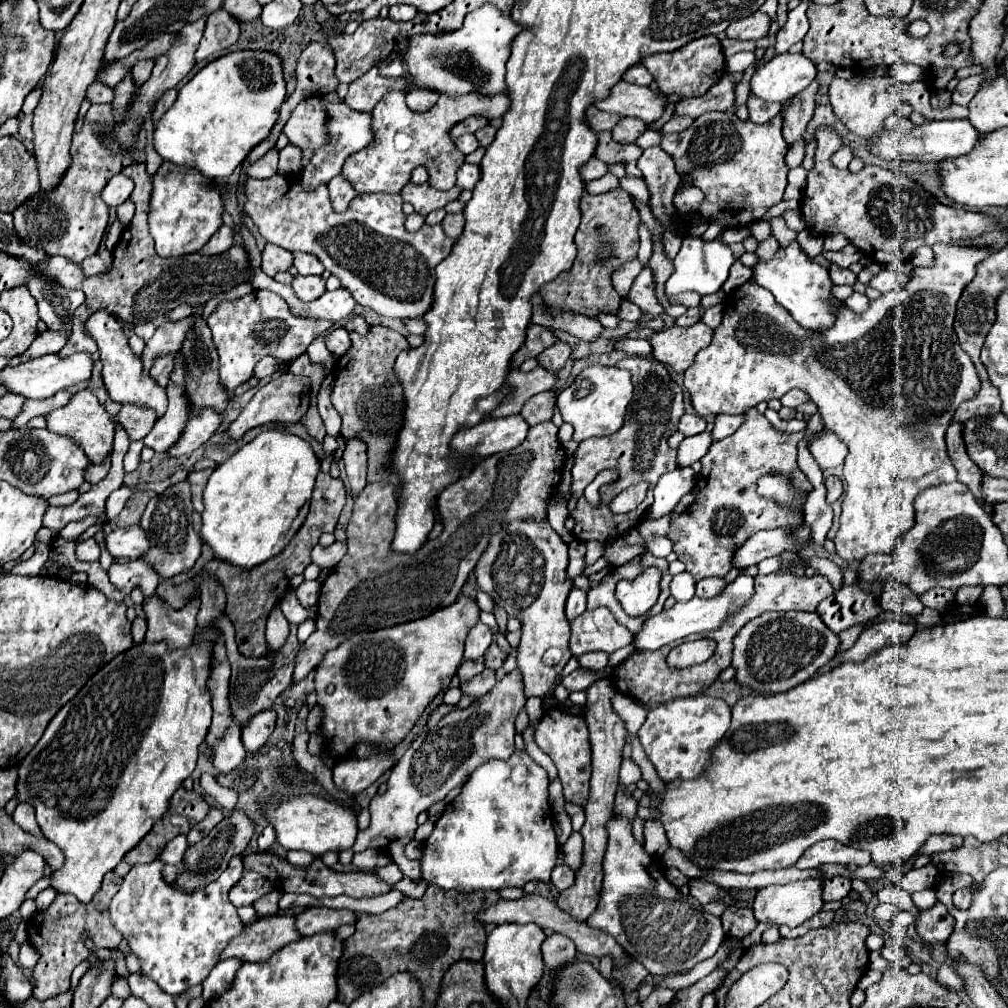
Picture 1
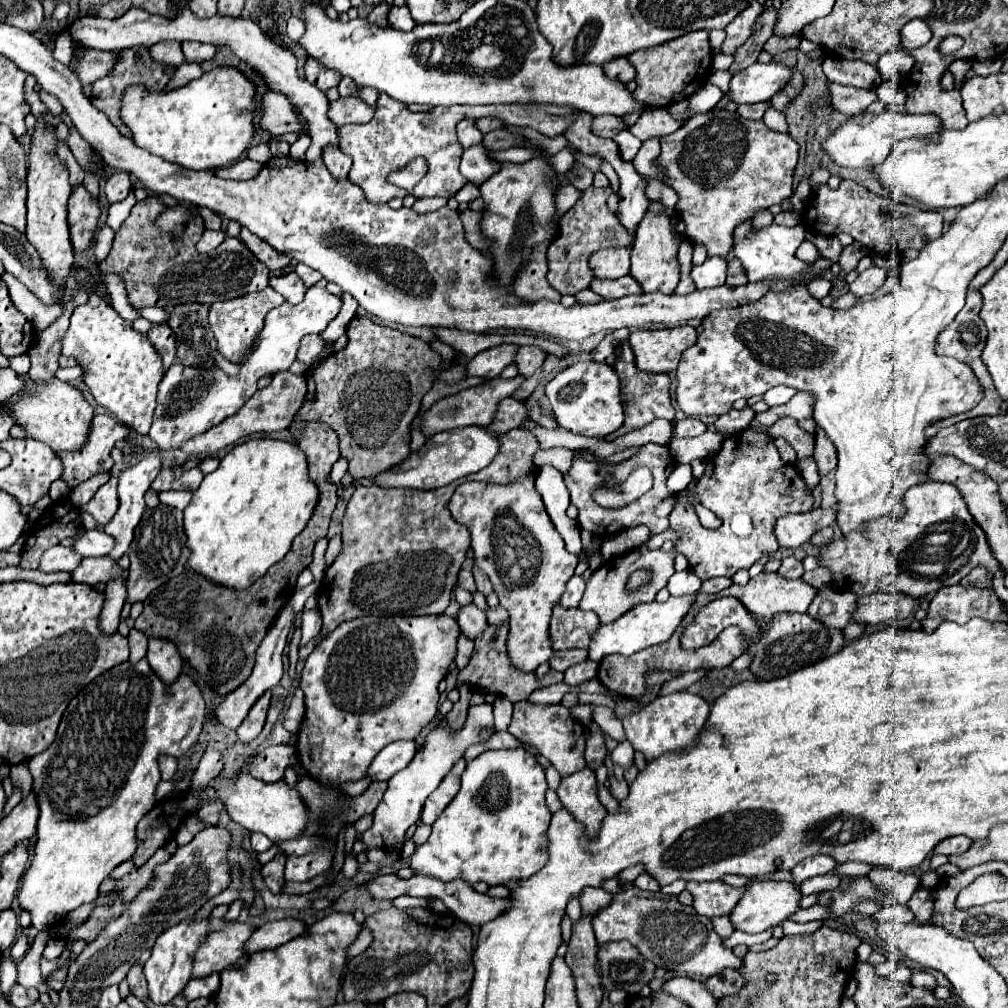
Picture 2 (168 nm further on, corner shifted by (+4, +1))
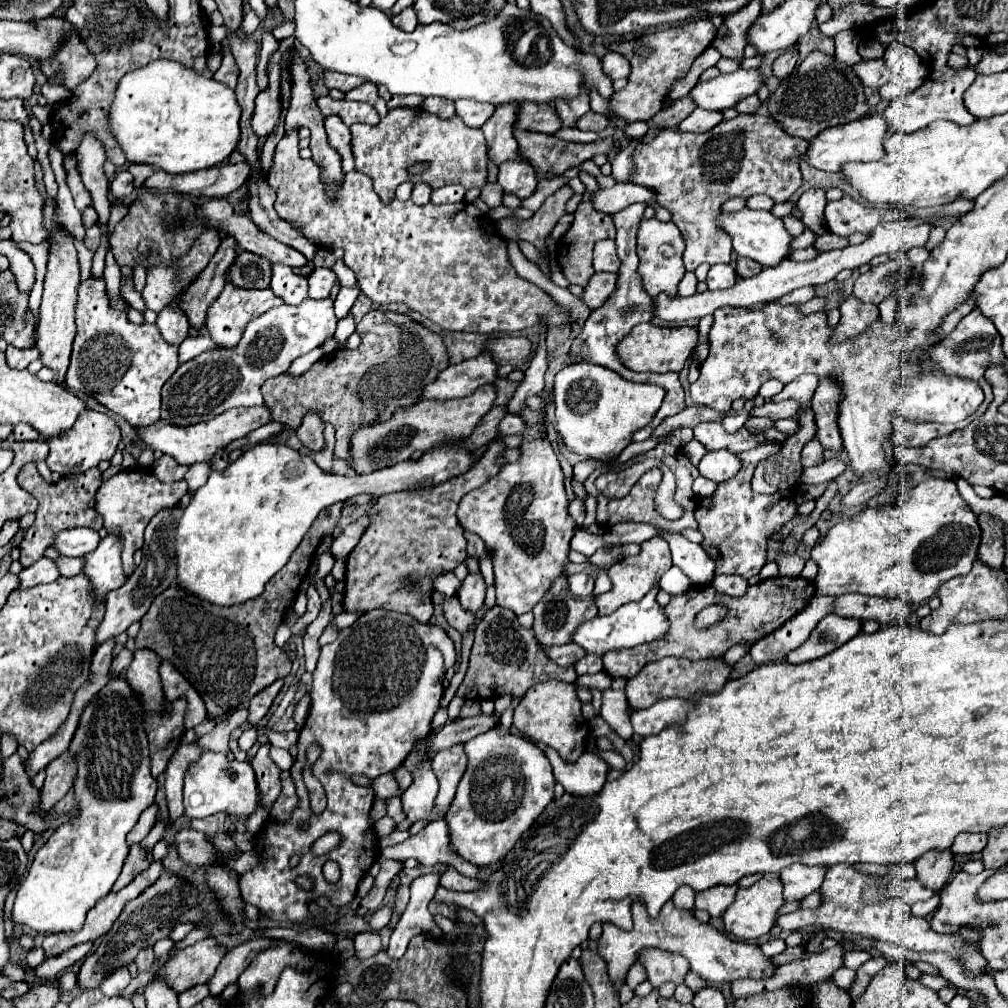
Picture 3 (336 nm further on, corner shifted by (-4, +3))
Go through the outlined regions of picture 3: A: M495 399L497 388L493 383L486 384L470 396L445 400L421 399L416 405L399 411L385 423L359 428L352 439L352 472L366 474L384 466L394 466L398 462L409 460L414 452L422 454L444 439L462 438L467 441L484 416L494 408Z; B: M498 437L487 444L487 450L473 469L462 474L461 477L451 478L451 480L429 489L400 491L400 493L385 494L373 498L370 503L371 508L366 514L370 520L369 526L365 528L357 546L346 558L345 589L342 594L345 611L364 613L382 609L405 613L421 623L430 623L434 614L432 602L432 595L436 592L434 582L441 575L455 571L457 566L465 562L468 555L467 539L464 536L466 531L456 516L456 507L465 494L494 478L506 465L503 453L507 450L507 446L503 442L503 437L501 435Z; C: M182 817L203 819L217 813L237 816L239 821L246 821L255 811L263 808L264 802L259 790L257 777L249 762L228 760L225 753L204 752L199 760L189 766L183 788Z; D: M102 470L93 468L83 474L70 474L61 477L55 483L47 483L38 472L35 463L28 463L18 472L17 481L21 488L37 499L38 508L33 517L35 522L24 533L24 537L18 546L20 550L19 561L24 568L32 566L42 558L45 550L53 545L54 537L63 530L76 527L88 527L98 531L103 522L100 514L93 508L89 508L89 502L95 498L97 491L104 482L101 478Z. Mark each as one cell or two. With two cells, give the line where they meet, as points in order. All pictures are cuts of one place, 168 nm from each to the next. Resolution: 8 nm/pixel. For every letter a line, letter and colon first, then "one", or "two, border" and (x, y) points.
A: one
B: one
C: one
D: one

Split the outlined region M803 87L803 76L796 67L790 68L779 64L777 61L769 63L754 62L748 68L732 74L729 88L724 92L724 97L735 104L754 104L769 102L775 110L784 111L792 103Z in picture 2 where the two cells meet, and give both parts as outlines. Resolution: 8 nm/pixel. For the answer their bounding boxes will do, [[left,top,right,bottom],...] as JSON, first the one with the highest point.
[[724,62,792,104],[769,67,803,111]]

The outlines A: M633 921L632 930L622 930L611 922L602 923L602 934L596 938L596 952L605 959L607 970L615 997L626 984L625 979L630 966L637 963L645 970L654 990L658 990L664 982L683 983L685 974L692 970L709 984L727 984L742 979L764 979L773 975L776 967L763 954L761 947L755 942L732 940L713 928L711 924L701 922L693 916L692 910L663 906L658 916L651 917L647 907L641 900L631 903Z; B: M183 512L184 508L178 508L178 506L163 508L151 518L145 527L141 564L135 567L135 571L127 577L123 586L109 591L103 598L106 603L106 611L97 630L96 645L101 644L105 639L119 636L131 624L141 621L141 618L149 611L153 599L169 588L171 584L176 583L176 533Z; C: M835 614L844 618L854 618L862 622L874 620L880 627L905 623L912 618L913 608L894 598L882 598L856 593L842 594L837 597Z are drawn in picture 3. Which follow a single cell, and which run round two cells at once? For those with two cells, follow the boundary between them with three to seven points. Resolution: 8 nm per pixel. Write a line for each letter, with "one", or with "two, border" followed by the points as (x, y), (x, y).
A: two, border (634, 962), (635, 955), (641, 949), (657, 947), (680, 954), (688, 962), (690, 969)
B: one
C: one

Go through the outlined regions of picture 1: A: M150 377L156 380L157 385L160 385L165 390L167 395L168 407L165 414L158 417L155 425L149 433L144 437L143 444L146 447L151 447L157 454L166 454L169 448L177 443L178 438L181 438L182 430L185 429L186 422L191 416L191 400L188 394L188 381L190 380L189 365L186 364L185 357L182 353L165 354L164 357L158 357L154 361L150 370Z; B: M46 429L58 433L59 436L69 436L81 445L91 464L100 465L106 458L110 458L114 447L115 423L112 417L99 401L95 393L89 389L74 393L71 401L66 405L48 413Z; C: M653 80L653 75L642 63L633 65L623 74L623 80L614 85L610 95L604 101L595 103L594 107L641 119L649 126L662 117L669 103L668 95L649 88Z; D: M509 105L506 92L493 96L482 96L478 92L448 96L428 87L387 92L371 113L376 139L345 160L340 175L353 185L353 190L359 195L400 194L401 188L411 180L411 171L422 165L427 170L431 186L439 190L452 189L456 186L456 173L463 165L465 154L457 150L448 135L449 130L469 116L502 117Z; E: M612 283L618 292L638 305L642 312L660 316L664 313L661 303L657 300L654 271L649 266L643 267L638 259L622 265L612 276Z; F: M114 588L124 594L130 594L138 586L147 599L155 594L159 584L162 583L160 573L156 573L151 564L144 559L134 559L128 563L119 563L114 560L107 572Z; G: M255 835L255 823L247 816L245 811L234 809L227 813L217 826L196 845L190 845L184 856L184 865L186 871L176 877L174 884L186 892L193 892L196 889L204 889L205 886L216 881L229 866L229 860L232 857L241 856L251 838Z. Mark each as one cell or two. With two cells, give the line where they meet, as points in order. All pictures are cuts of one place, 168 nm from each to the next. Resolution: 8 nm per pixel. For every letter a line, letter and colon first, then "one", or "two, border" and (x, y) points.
A: two, border (174, 354), (172, 369), (164, 388)
B: one
C: two, border (623, 80), (636, 84), (648, 87)
D: two, border (406, 92), (405, 103), (414, 111), (424, 111), (430, 108), (437, 100), (439, 93)
E: two, border (644, 267), (634, 278), (626, 297)
F: one
G: one

